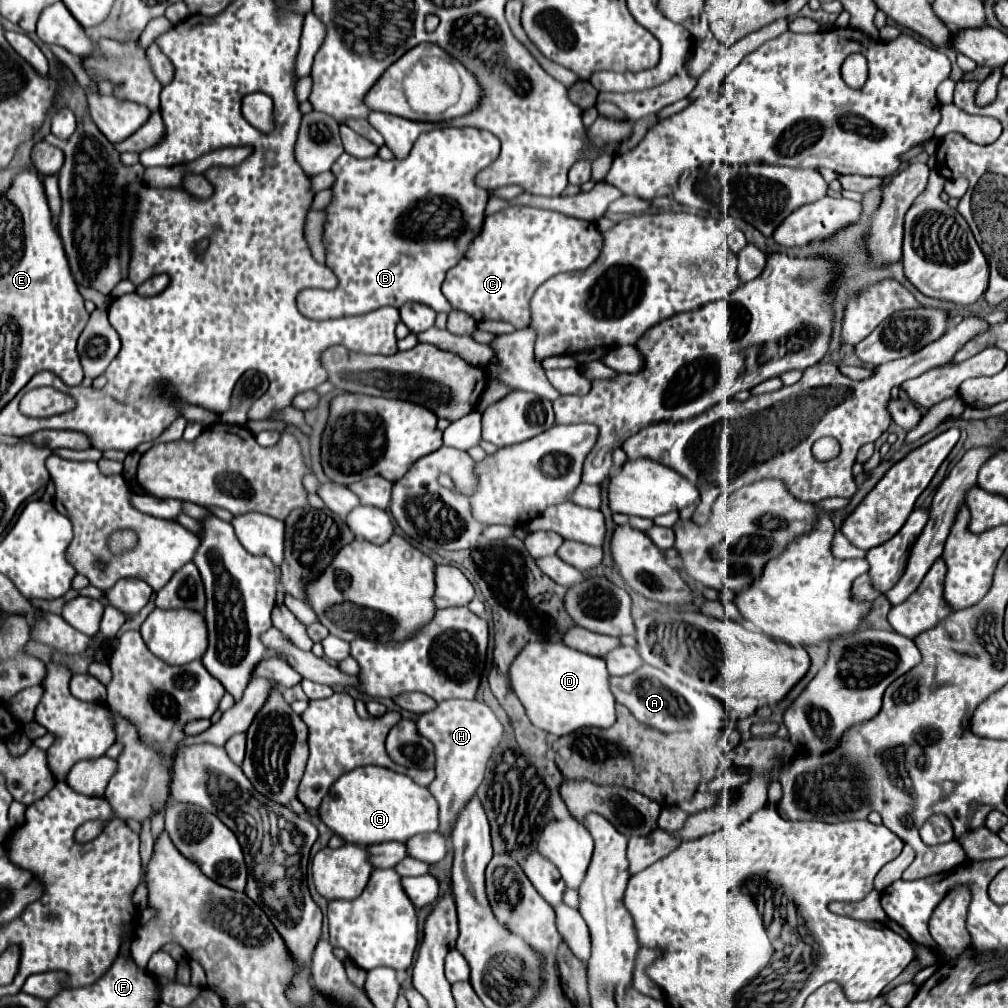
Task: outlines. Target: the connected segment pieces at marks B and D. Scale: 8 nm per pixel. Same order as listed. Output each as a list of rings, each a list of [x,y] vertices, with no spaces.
[[[442,127],[442,129],[434,129],[432,133],[422,133],[416,141],[416,145],[412,147],[410,155],[406,159],[402,159],[400,163],[394,161],[384,161],[380,157],[370,157],[370,159],[356,159],[348,153],[340,155],[340,159],[336,159],[336,163],[332,165],[332,173],[336,175],[336,183],[330,189],[332,191],[332,201],[326,207],[326,223],[324,223],[324,249],[326,249],[326,265],[338,275],[338,287],[334,291],[328,293],[310,293],[310,297],[298,297],[298,309],[302,315],[310,317],[310,319],[330,319],[330,317],[344,317],[344,315],[360,315],[360,313],[368,313],[372,309],[384,307],[384,305],[392,305],[392,307],[402,307],[408,301],[418,301],[424,305],[430,305],[434,311],[444,311],[448,313],[452,307],[448,303],[448,299],[442,295],[440,285],[446,277],[446,271],[450,267],[454,267],[462,255],[466,253],[468,245],[472,243],[472,239],[480,233],[482,223],[484,223],[484,207],[486,201],[490,197],[490,193],[482,187],[478,187],[474,183],[474,175],[478,171],[482,171],[484,167],[488,167],[500,153],[500,141],[490,133],[490,131],[482,131],[482,129],[474,129],[474,127]]]
[[[528,643],[520,655],[516,655],[516,659],[510,665],[510,687],[516,693],[516,697],[520,699],[520,703],[526,709],[528,719],[532,721],[532,725],[540,727],[542,731],[562,737],[568,735],[580,727],[612,727],[616,721],[616,711],[614,711],[614,697],[610,693],[610,685],[608,685],[608,669],[604,659],[600,657],[592,657],[586,655],[582,651],[570,649],[564,643]]]

